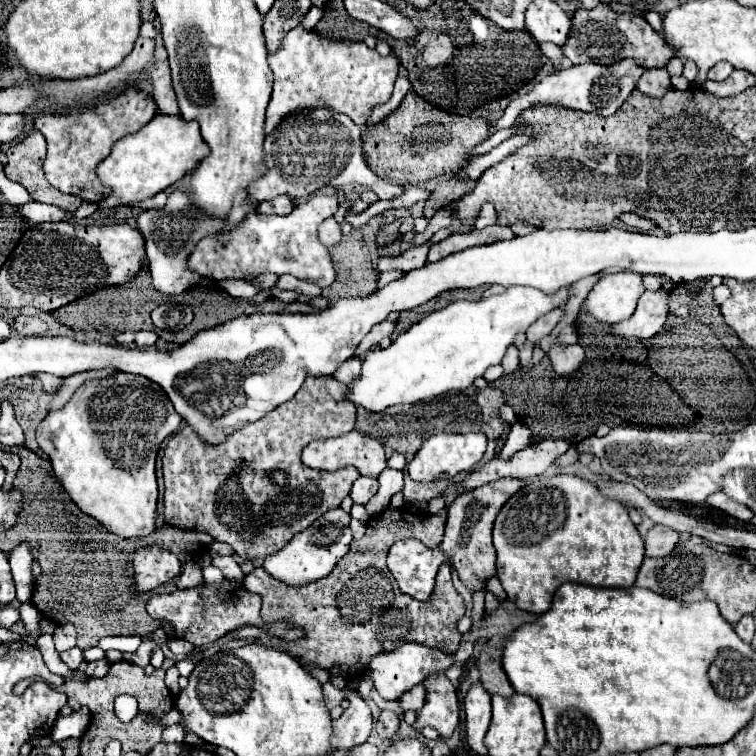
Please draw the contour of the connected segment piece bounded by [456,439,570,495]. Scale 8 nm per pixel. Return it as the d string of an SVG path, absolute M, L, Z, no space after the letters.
M554 439L554 441L534 443L528 449L514 453L510 459L502 459L500 455L496 455L486 465L472 471L464 481L456 483L456 495L504 477L538 477L554 463L556 457L564 455L568 447L570 443L562 439Z

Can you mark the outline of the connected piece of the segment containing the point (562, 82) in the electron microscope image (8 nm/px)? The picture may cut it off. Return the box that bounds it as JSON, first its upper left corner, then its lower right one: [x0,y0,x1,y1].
[492,59,646,131]

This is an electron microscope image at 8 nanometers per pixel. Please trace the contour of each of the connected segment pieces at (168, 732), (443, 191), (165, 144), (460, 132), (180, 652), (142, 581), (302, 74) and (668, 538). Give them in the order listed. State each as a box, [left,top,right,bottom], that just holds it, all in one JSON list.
[[162,725,184,743],[424,177,476,219],[98,113,208,201],[362,91,488,185],[170,639,194,659],[134,549,180,591],[266,25,400,135],[644,525,678,557]]

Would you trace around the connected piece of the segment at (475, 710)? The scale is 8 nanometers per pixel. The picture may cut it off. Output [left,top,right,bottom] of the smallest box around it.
[464,683,492,755]

